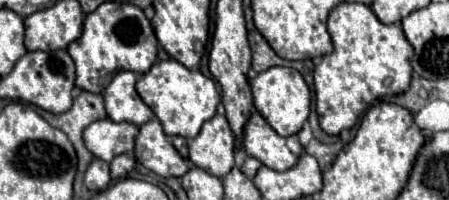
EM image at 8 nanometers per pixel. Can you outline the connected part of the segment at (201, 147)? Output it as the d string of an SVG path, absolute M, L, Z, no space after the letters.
M226 116L210 118L198 136L188 140L190 162L214 176L226 176L234 166L234 134Z

